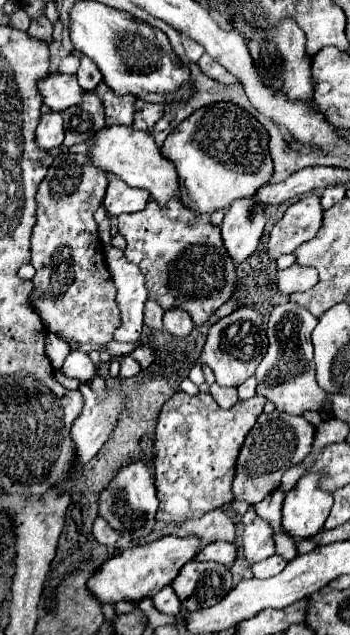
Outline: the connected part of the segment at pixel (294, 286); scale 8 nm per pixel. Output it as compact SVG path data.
M293 264L287 270L279 270L277 278L279 278L279 282L277 282L279 290L283 294L293 294L293 292L303 292L307 288L313 288L319 280L319 274L311 266Z

